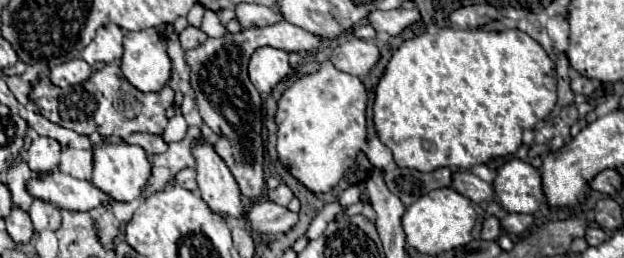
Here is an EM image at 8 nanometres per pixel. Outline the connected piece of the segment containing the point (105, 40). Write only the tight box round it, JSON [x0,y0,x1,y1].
[83,24,123,64]

